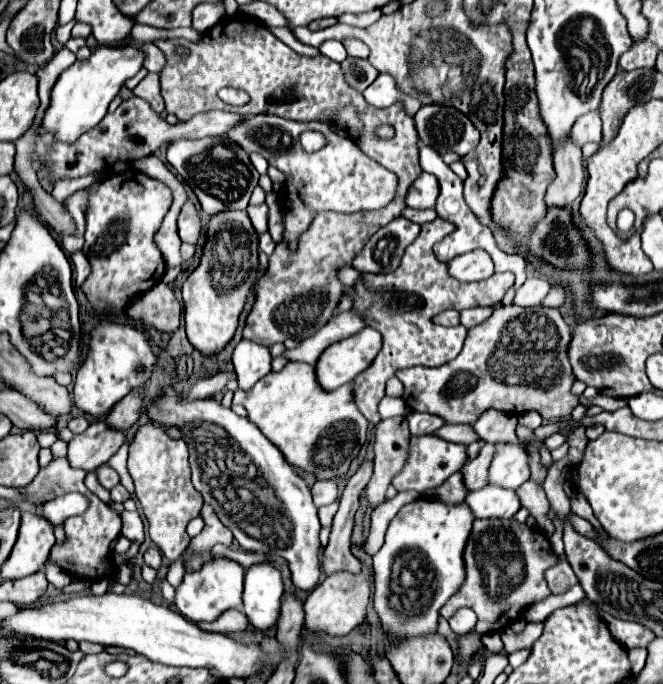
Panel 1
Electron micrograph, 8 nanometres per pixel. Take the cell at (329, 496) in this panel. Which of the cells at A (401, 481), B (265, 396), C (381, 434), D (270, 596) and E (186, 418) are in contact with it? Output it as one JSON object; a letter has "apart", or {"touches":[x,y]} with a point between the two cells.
{"A":"apart","B":{"touches":[328,479]},"C":"apart","D":"apart","E":{"touches":[312,498]}}

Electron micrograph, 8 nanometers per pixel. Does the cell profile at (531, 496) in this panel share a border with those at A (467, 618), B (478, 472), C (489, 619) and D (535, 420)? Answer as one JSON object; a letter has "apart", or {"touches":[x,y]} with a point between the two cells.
{"A":"apart","B":"apart","C":{"touches":[542,532]},"D":"apart"}

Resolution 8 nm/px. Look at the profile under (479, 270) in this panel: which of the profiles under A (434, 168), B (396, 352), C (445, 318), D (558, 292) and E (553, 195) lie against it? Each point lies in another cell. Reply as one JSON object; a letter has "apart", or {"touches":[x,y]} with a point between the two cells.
{"A":{"touches":[475,249]},"B":{"touches":[466,281]},"C":"apart","D":"apart","E":"apart"}

